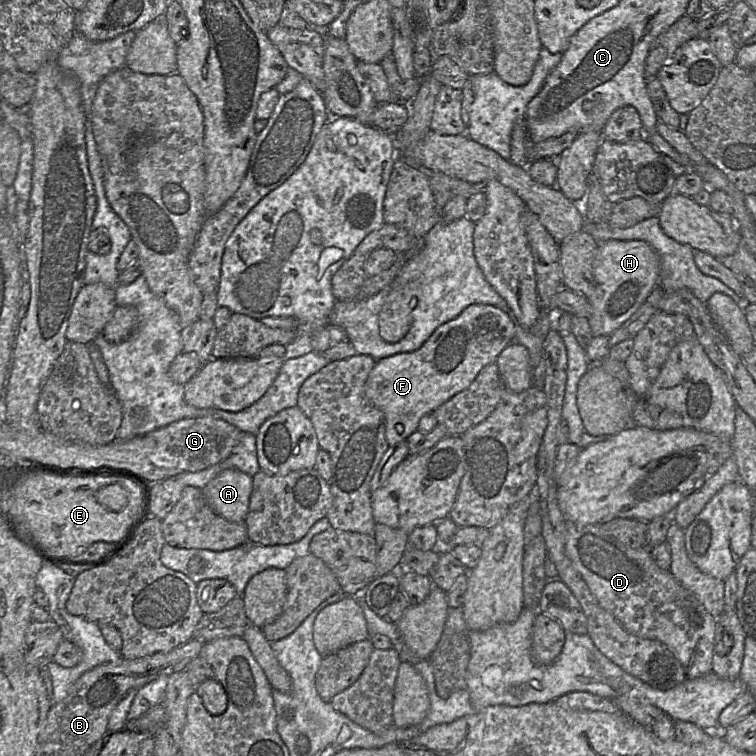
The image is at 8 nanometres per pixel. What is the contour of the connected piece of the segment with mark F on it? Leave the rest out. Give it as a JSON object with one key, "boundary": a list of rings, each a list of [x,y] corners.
{"boundary":[[[472,304],[457,317],[440,325],[417,350],[398,353],[375,362],[365,384],[369,402],[385,417],[385,437],[389,446],[406,440],[417,428],[422,416],[466,389],[486,365],[495,362],[502,350],[514,341],[516,323],[511,315],[491,304]]]}

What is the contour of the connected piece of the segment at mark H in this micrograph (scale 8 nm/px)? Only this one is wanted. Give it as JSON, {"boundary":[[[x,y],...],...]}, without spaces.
{"boundary":[[[608,240],[600,243],[593,269],[594,292],[588,299],[592,313],[588,318],[593,337],[609,336],[621,327],[646,301],[659,284],[660,257],[642,240]]]}

